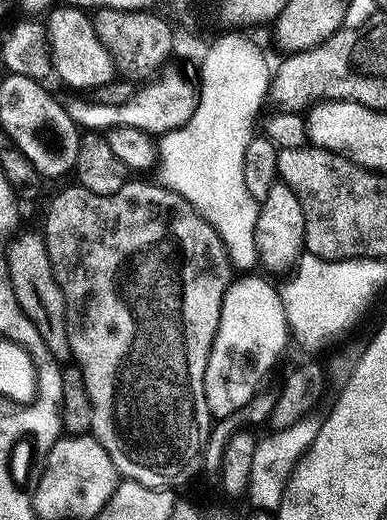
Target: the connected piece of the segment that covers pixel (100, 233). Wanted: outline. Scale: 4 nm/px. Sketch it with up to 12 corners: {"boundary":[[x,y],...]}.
{"boundary":[[155,181],[52,197],[90,434],[200,474],[231,258]]}

